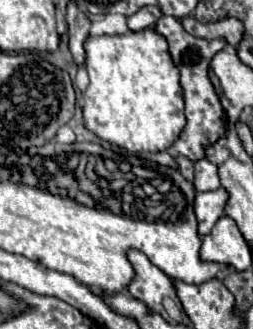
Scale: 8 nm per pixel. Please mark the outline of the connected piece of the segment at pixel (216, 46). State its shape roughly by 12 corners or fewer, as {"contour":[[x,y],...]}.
{"contour":[[179,19],[155,29],[181,71],[187,125],[173,149],[205,159],[227,133],[227,115],[209,79],[225,39],[199,39]]}

